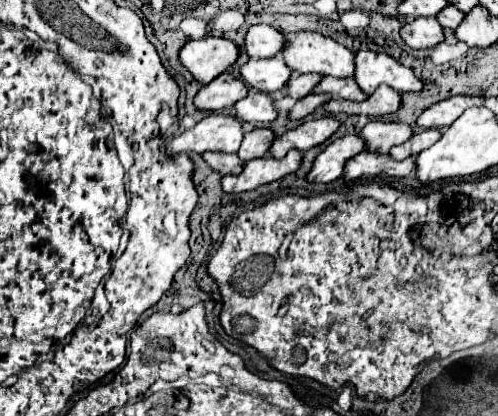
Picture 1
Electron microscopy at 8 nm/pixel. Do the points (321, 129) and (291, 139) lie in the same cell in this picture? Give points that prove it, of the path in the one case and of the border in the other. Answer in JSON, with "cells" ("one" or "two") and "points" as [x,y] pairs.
{"cells":"one","points":[[305,128]]}

